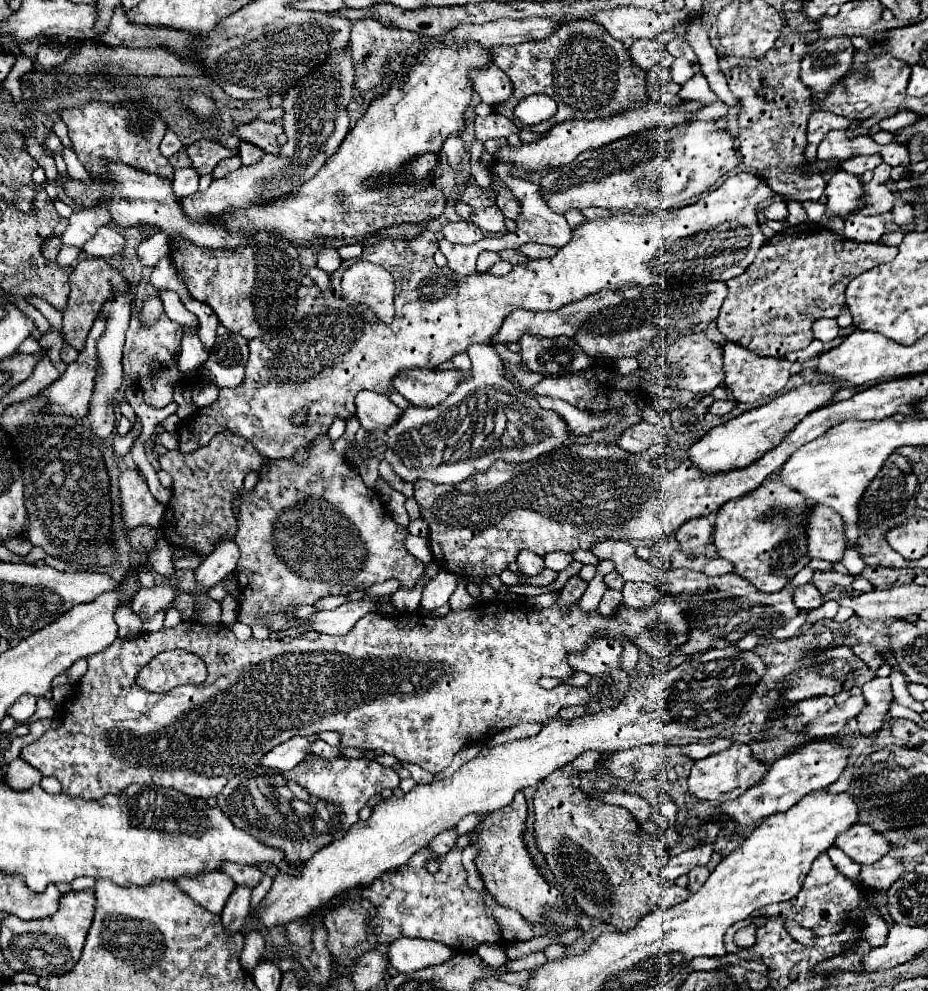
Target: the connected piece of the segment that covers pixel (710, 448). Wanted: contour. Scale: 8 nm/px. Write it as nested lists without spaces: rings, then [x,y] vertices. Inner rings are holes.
[[[815,379],[815,381],[805,383],[797,389],[791,389],[783,395],[777,395],[773,401],[769,401],[757,409],[749,409],[749,411],[729,419],[727,423],[721,423],[721,425],[713,427],[711,431],[707,431],[699,441],[695,441],[687,449],[689,461],[703,473],[725,473],[725,471],[741,469],[741,467],[753,463],[757,457],[761,457],[773,445],[777,445],[807,413],[827,405],[835,391],[837,391],[837,387],[833,383]]]

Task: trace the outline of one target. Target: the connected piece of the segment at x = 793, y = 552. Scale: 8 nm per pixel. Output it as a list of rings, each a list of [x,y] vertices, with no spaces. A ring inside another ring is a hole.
[[[769,475],[757,491],[751,491],[749,495],[741,499],[731,499],[717,511],[715,519],[715,531],[713,531],[713,543],[717,547],[717,555],[733,563],[733,573],[747,579],[751,585],[755,585],[763,593],[781,591],[805,565],[809,565],[807,557],[807,545],[805,545],[805,529],[803,529],[803,513],[807,509],[805,497],[801,497],[797,491],[783,485],[775,475]],[[767,509],[777,509],[785,513],[793,513],[793,521],[783,519],[763,519],[761,513]]]

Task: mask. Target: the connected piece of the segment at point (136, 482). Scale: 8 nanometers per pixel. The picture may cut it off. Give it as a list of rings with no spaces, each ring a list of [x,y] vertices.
[[[127,469],[119,475],[119,491],[121,491],[121,517],[123,517],[123,525],[125,529],[135,529],[139,525],[151,525],[151,527],[159,527],[165,515],[165,505],[159,503],[151,493],[149,487],[143,479],[143,475],[139,475],[137,469]]]

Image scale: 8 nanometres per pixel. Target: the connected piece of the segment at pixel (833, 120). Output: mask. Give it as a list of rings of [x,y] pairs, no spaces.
[[[813,111],[813,115],[809,117],[809,125],[807,125],[805,157],[809,161],[813,161],[817,155],[817,147],[825,139],[825,135],[835,129],[847,129],[851,123],[853,123],[851,119],[845,119],[841,115],[833,115],[829,111]]]

